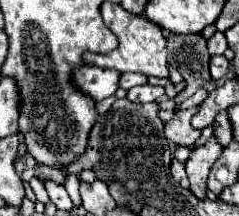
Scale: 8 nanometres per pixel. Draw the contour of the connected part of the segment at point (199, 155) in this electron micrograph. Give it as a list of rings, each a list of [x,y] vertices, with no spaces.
[[[209,138],[207,144],[193,148],[189,160],[187,160],[187,176],[191,182],[191,192],[203,200],[205,192],[207,192],[207,174],[211,170],[211,166],[215,164],[215,160],[221,156],[223,148],[215,138]]]

